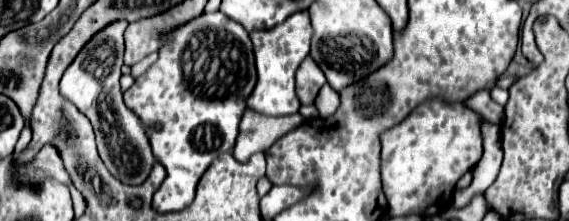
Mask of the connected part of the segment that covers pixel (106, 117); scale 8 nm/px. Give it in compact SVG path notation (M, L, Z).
M117 21L99 31L66 69L59 88L60 92L93 123L99 157L109 169L109 173L113 173L115 179L127 185L139 185L149 175L155 157L151 153L151 145L145 135L143 123L137 119L137 115L129 111L129 107L125 107L123 93L119 89L123 51L125 51L123 41L125 29L127 21Z

